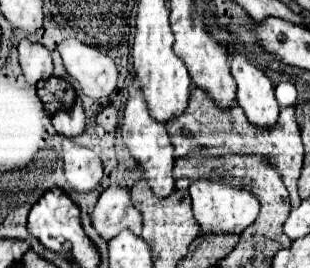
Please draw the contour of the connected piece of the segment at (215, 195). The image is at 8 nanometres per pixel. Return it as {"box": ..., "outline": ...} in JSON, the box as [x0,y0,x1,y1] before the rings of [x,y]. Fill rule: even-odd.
{"box":[189,181,259,235],"outline":[[[193,181],[189,185],[189,193],[193,199],[193,215],[203,235],[241,235],[259,215],[259,201],[251,197],[247,189],[231,187],[227,181]]]}

